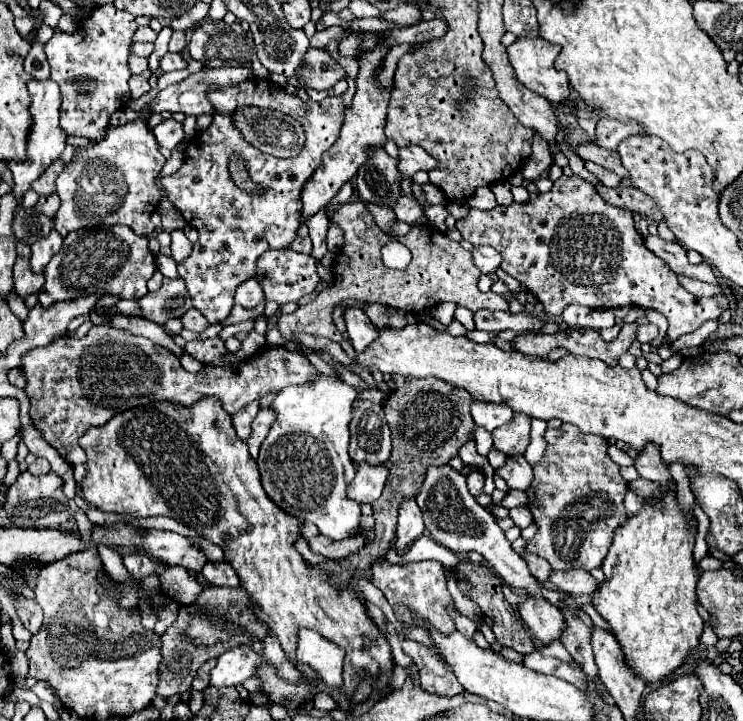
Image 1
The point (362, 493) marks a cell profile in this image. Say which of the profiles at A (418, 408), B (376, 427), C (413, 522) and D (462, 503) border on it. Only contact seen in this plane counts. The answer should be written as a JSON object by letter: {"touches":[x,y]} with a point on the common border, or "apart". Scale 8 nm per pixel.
{"A":{"touches":[384,483]},"B":{"touches":[369,464]},"C":"apart","D":"apart"}

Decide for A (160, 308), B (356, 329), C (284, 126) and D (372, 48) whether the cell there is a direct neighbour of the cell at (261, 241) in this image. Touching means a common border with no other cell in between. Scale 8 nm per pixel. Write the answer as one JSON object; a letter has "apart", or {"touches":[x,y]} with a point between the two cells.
{"A":{"touches":[187,290]},"B":"apart","C":{"touches":[258,149]},"D":{"touches":[318,166]}}

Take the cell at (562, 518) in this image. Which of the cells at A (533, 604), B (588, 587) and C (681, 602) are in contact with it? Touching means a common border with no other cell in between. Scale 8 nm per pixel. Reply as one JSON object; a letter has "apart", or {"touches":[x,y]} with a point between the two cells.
{"A":"apart","B":{"touches":[571,568]},"C":{"touches":[612,540]}}

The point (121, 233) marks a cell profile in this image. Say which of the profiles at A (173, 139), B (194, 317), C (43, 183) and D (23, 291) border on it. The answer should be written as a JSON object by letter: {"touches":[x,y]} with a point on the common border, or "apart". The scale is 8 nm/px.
{"A":"apart","B":"apart","C":"apart","D":{"touches":[43,283]}}

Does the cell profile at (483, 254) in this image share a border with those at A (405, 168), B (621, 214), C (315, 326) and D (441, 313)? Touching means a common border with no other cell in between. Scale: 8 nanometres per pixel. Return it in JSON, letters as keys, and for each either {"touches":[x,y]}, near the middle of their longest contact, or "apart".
{"A":"apart","B":{"touches":[494,249]},"C":{"touches":[474,264]},"D":"apart"}

